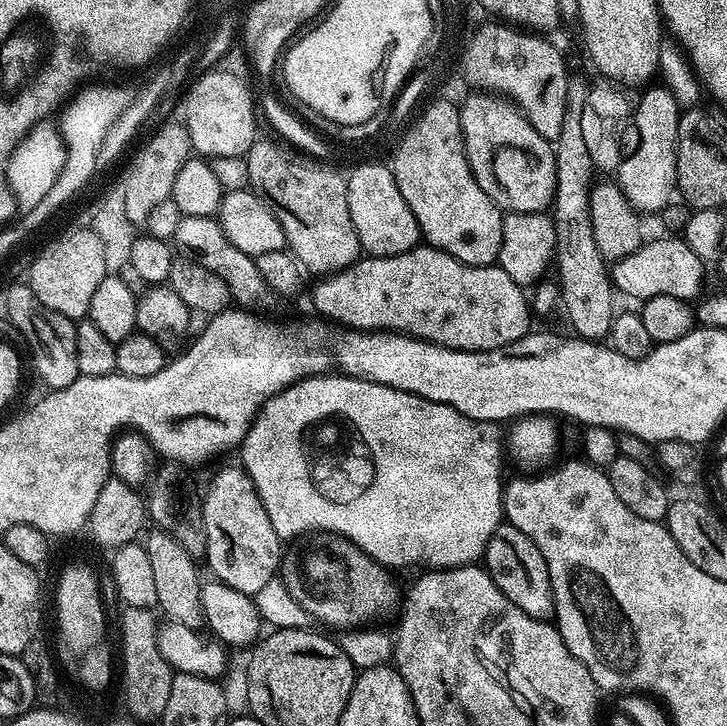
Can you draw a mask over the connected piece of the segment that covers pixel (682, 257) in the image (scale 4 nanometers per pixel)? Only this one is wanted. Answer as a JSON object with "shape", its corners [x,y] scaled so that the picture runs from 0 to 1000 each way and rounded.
{"shape":[[[919,325],[915,331],[897,331],[882,335],[872,350],[861,350],[861,355],[846,360],[840,365],[839,379],[846,401],[858,408],[871,408],[875,416],[884,416],[922,405],[922,410],[938,410],[948,416],[956,415],[963,402],[963,384],[968,380],[966,354],[955,350],[949,339],[939,331]]]}

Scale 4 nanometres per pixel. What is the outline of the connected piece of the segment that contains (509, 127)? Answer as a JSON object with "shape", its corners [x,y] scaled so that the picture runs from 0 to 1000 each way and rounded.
{"shape":[[[649,129],[655,132],[644,132],[638,138],[638,143],[631,145],[633,150],[633,172],[638,185],[638,205],[641,207],[641,218],[646,234],[652,240],[652,245],[657,251],[657,256],[663,256],[663,262],[669,262],[669,267],[680,280],[685,282],[695,293],[700,292],[746,292],[758,288],[759,278],[765,273],[765,212],[761,200],[746,185],[740,185],[740,179],[735,179],[735,174],[721,161],[710,146],[695,136],[686,135],[680,129]]]}

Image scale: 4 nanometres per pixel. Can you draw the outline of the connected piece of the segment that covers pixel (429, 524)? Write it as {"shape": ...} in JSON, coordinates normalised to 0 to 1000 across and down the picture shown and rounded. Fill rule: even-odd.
{"shape":[[[447,515],[426,518],[391,534],[380,545],[373,545],[348,579],[341,595],[336,599],[336,610],[329,613],[329,638],[336,649],[344,653],[355,680],[360,686],[360,697],[366,697],[366,708],[371,708],[371,719],[387,741],[413,738],[417,733],[429,733],[433,727],[447,727],[451,736],[475,738],[479,745],[494,752],[512,771],[520,773],[535,785],[561,782],[565,777],[585,777],[589,785],[613,782],[637,782],[659,773],[671,756],[674,741],[691,720],[691,661],[688,667],[688,617],[691,623],[691,595],[681,583],[669,579],[653,579],[616,556],[587,551],[553,537],[542,537],[530,529],[516,529],[508,523],[491,523],[487,518],[472,515]],[[503,634],[506,653],[501,656],[501,642],[492,645]]]}

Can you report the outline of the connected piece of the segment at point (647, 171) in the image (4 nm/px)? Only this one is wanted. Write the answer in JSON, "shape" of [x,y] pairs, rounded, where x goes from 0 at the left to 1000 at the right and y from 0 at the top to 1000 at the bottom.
{"shape":[[[895,121],[886,124],[889,127],[872,149],[872,171],[875,168],[878,179],[875,205],[857,216],[845,238],[846,252],[851,253],[860,274],[883,295],[911,288],[924,270],[927,273],[931,260],[928,226],[935,147],[917,121]]]}

